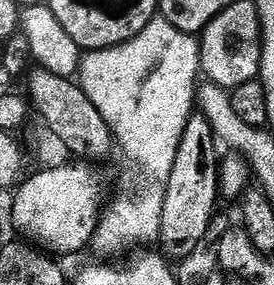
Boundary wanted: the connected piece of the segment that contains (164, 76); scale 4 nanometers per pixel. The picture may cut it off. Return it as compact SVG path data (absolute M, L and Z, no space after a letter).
M157 16L140 34L126 43L112 48L91 49L81 57L76 72L79 86L102 114L103 120L113 128L115 141L119 147L122 146L127 159L120 170L118 190L112 205L103 209L90 245L91 251L102 255L99 257L112 258L112 255L128 247L131 249L159 235L170 173L178 146L181 145L182 134L194 112L201 70L199 41L163 16Z

